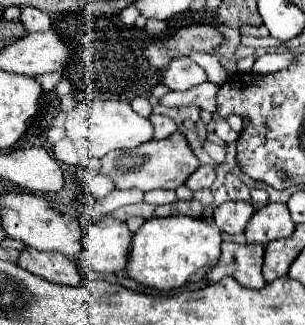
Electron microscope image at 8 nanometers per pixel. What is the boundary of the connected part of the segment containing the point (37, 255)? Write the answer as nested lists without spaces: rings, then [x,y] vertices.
[[[26,247],[18,259],[18,265],[52,283],[78,285],[82,281],[82,275],[76,263],[56,251],[36,251],[36,249]]]

